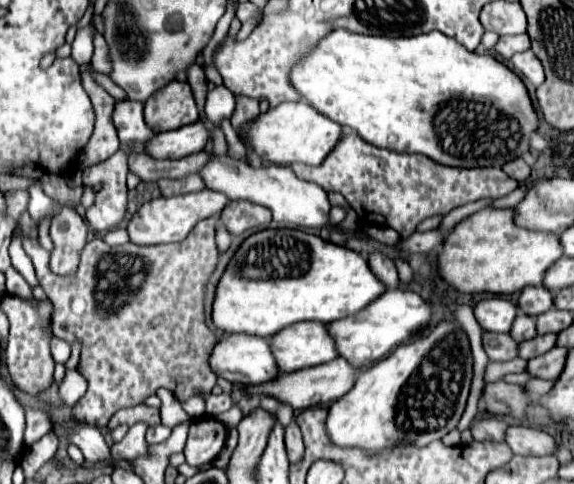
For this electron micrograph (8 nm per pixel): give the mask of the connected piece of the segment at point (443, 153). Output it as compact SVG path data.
M335 28L315 44L315 50L295 62L289 82L315 110L355 130L369 144L395 152L419 152L447 166L503 166L529 150L529 134L539 126L527 88L517 74L489 54L467 52L441 32L389 38Z

